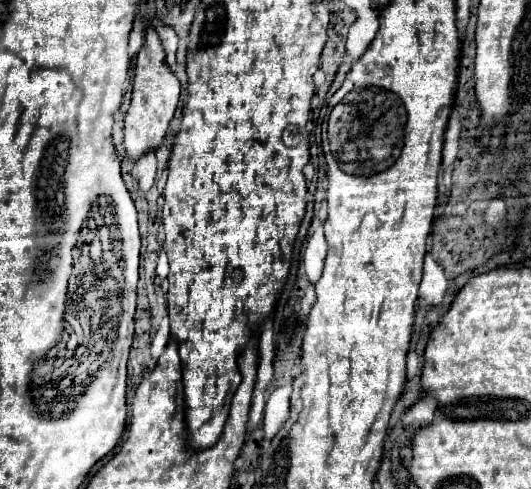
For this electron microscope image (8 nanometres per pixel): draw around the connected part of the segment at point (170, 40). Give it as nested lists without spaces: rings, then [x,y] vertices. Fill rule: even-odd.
[[[156,27],[158,35],[160,35],[160,41],[164,45],[164,53],[166,53],[166,63],[172,67],[174,61],[176,61],[176,45],[178,45],[178,37],[174,33],[174,29],[168,29],[168,27]]]

